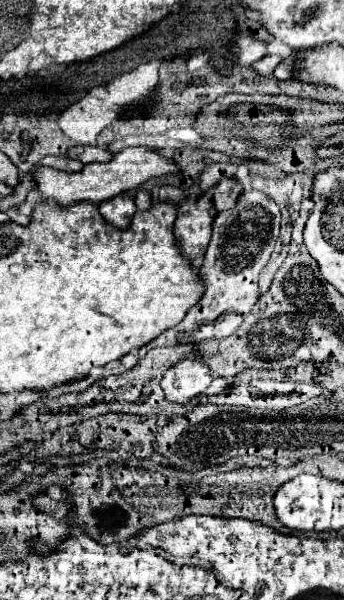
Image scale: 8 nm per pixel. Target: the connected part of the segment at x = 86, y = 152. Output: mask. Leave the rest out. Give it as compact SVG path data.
M81 145L81 147L71 147L67 151L67 157L71 159L79 159L81 163L107 163L111 161L111 153L107 149L101 147L89 147L89 145Z

